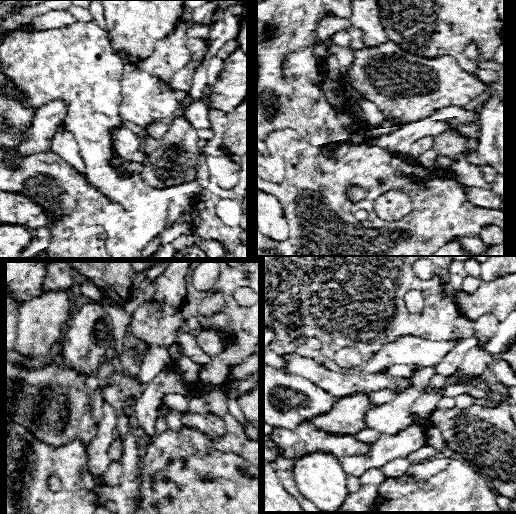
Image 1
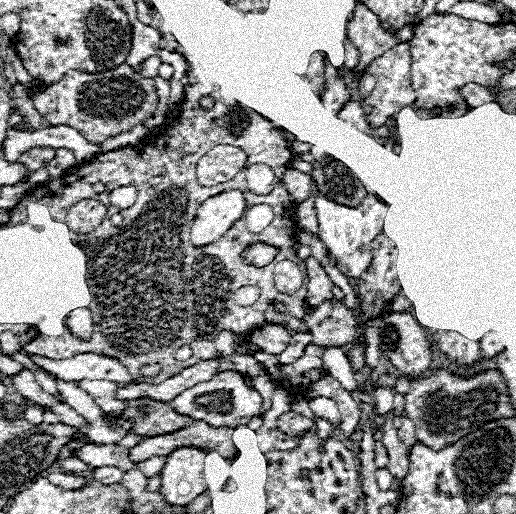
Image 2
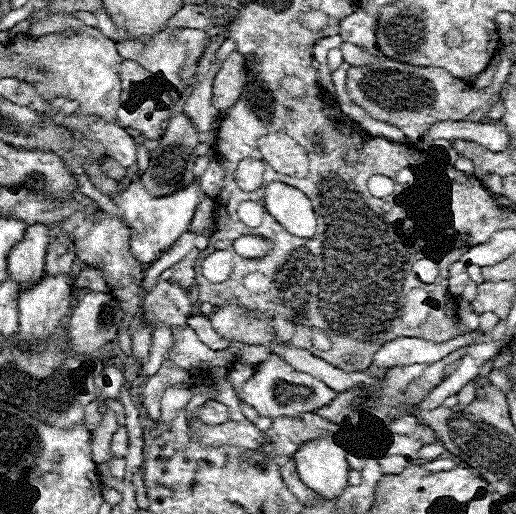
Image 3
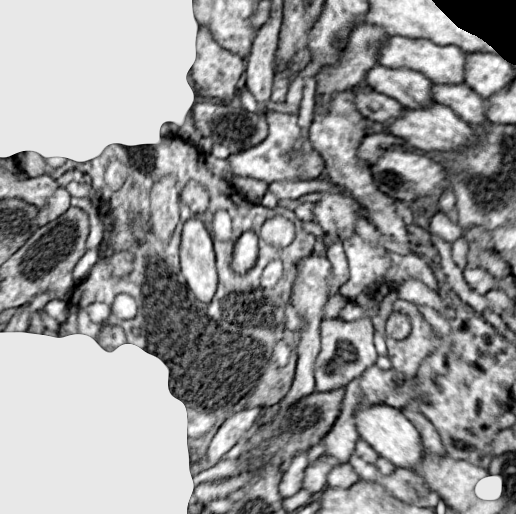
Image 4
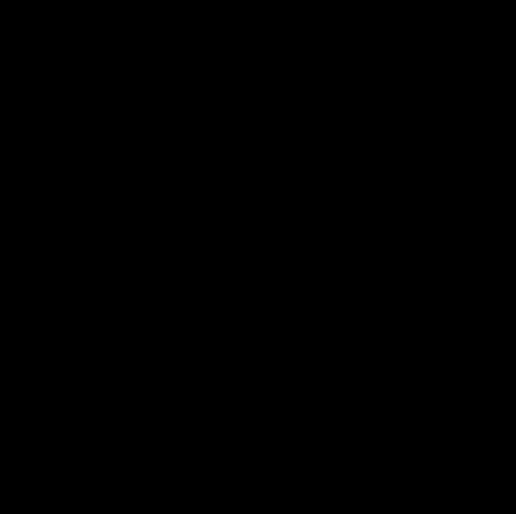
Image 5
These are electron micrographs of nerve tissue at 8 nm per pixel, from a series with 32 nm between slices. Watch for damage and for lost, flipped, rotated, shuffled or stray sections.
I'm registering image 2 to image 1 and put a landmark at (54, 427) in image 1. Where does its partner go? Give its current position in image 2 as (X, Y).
(439, 435)

